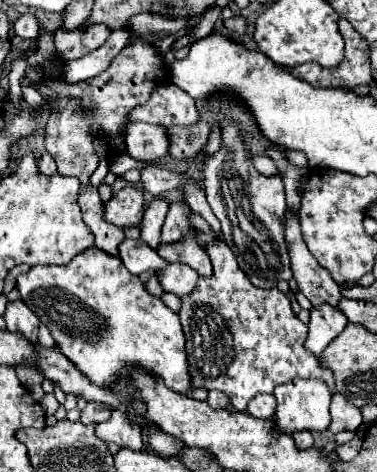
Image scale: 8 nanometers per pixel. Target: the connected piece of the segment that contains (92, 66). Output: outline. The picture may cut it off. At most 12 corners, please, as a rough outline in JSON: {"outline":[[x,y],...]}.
{"outline":[[113,30],[101,48],[65,64],[67,84],[83,82],[109,68],[131,40]]}

